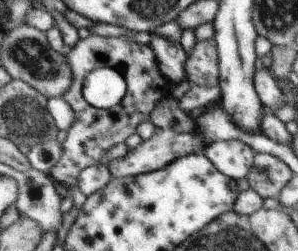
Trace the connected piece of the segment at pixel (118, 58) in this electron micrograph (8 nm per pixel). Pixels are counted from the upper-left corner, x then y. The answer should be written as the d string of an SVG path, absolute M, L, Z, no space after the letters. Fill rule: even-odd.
M92 34L88 38L79 39L68 54L67 62L73 73L73 82L63 95L75 113L75 123L61 135L63 153L51 169L50 175L54 181L62 186L74 187L78 183L78 176L83 169L100 164L100 159L108 149L117 143L122 143L136 133L136 127L149 119L151 111L166 95L169 95L169 83L159 70L159 65L150 46L145 46L125 36L103 37ZM96 68L112 68L124 77L127 90L120 103L106 108L95 108L83 96L82 86L87 73Z

